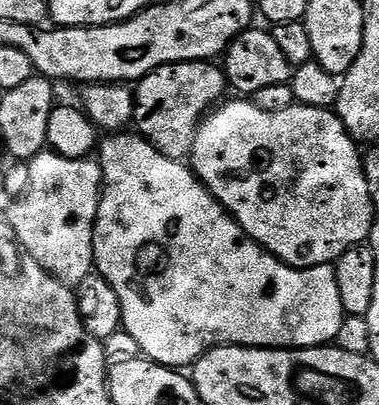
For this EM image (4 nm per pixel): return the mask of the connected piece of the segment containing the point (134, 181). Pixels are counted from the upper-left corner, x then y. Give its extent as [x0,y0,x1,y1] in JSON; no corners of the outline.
[98,130,345,369]

